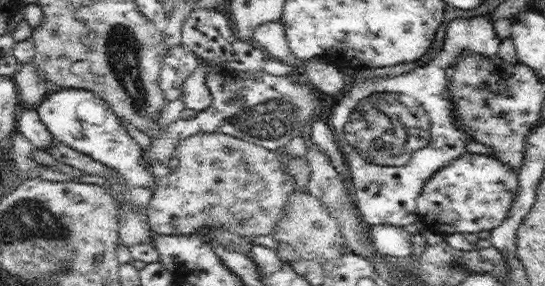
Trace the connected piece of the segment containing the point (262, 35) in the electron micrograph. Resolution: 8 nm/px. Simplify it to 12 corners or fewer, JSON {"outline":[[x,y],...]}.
{"outline":[[281,21],[261,24],[253,39],[265,53],[296,63]]}

